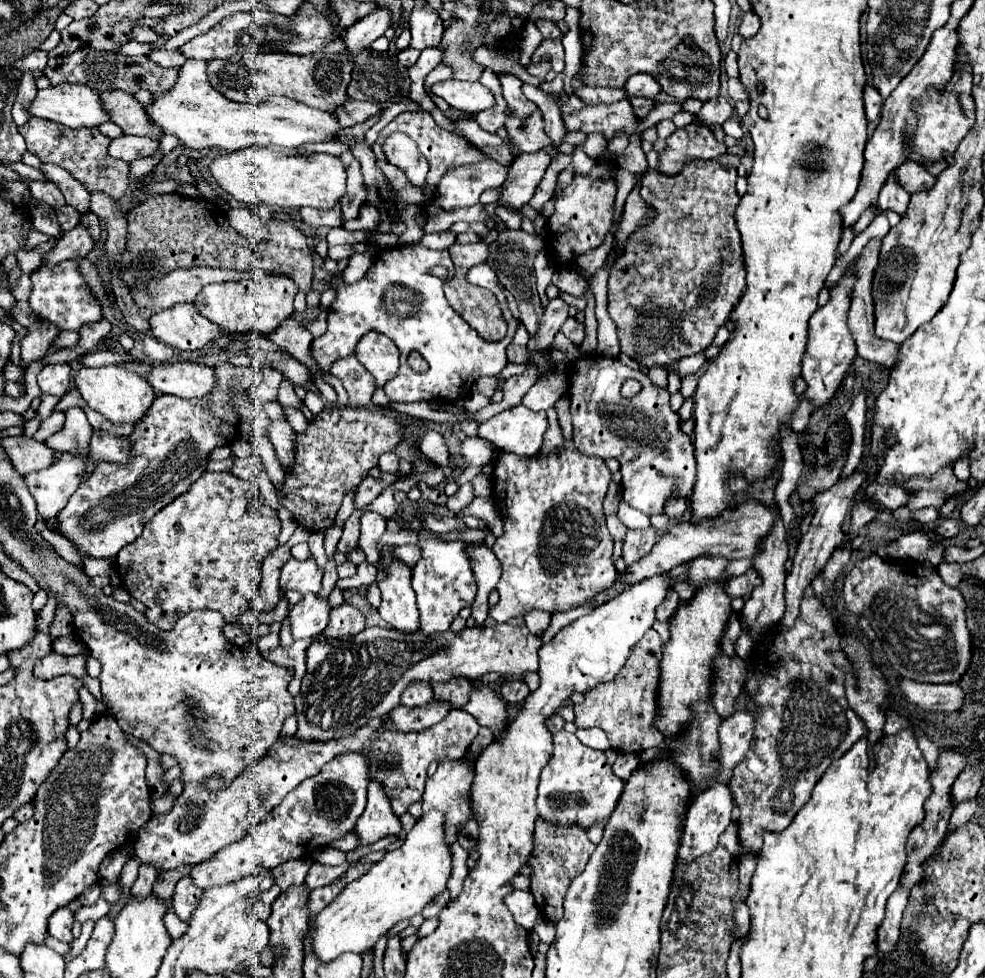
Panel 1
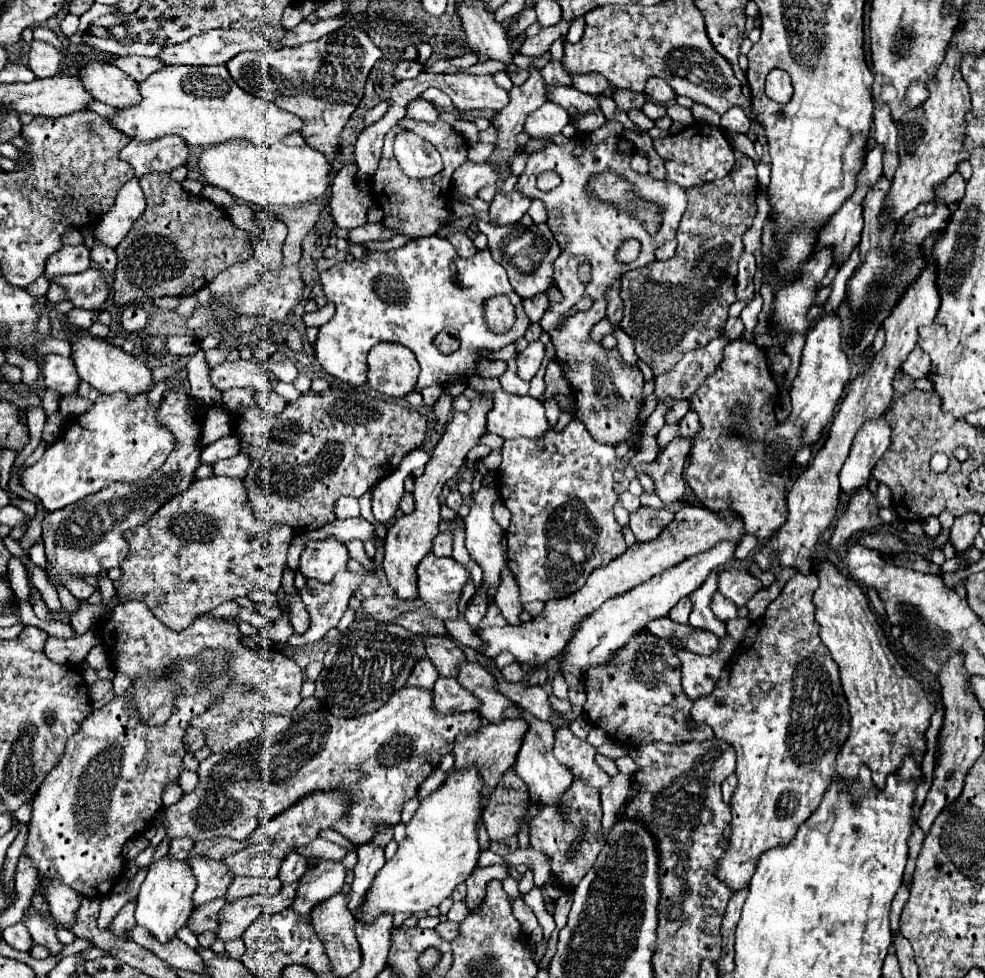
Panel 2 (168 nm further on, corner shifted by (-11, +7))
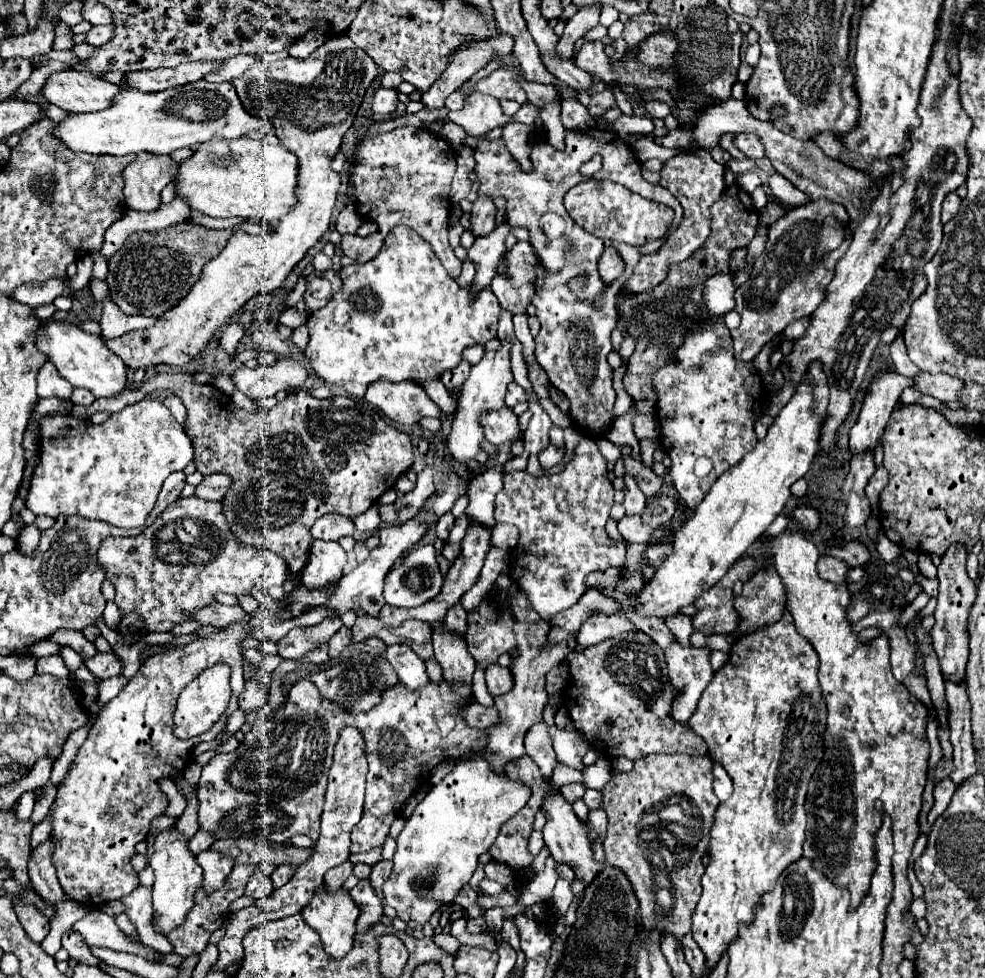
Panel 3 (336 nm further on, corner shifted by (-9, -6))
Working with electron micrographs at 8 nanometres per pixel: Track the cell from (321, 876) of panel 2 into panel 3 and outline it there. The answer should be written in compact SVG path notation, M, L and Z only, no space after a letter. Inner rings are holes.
M345 862L343 866L335 866L335 870L329 870L325 874L327 890L329 892L337 892L343 886L343 882L347 880L347 876L351 876L351 870L353 870L353 866L349 862Z

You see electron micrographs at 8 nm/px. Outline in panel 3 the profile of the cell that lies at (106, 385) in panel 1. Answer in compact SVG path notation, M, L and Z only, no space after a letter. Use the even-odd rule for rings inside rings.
M51 322L41 326L37 332L37 346L49 356L49 360L53 360L59 374L67 382L71 382L75 388L87 388L95 398L111 398L127 388L129 368L123 364L123 360L113 354L99 336L87 334L75 324Z

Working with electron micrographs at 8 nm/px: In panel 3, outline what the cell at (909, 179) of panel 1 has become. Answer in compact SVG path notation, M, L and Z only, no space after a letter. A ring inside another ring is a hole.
M949 192L949 194L945 196L945 200L943 200L943 214L941 214L941 220L943 220L943 222L949 222L949 220L957 214L959 206L961 206L961 198L959 198L955 192Z

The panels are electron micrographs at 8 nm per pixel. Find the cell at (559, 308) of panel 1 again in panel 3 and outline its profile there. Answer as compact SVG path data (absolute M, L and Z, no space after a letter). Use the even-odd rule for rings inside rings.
M511 382L509 384L509 388L507 388L507 396L505 396L505 402L507 402L507 406L515 406L515 404L519 404L519 402L525 402L527 400L527 392L517 384L517 382Z

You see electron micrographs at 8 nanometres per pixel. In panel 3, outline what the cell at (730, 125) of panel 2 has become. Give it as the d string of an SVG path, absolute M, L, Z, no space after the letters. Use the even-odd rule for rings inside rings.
M737 134L733 142L735 142L735 146L737 146L741 152L745 152L747 158L751 158L751 160L765 156L763 144L761 144L761 140L759 140L755 134Z

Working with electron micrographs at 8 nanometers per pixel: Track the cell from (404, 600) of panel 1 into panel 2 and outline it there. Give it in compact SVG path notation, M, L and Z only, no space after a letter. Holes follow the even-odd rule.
M481 393L481 399L471 401L471 409L467 413L455 413L449 421L441 441L437 443L429 463L425 465L425 473L415 479L415 511L401 515L389 529L385 539L385 559L383 559L383 571L387 575L387 581L391 587L395 587L397 597L401 599L415 599L417 597L417 575L415 569L419 561L431 551L433 539L439 533L439 495L445 487L445 483L459 473L459 467L465 463L467 453L479 445L481 437L487 433L485 429L485 417L489 409L493 407L493 397L489 393Z

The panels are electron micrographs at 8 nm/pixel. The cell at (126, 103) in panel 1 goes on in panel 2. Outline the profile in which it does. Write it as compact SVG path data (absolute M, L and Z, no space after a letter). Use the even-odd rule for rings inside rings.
M89 61L77 69L77 77L81 77L81 83L85 89L89 89L93 99L115 109L123 109L141 101L137 83L111 63Z

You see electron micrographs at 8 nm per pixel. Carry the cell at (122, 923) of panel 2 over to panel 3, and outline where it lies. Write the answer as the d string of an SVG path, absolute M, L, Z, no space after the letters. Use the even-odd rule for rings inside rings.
M137 886L131 894L119 898L119 902L125 906L125 914L129 916L129 920L133 920L135 928L137 928L137 936L143 944L153 946L155 950L163 952L163 954L171 954L173 952L173 944L169 942L167 936L159 936L151 930L151 888L143 888Z

